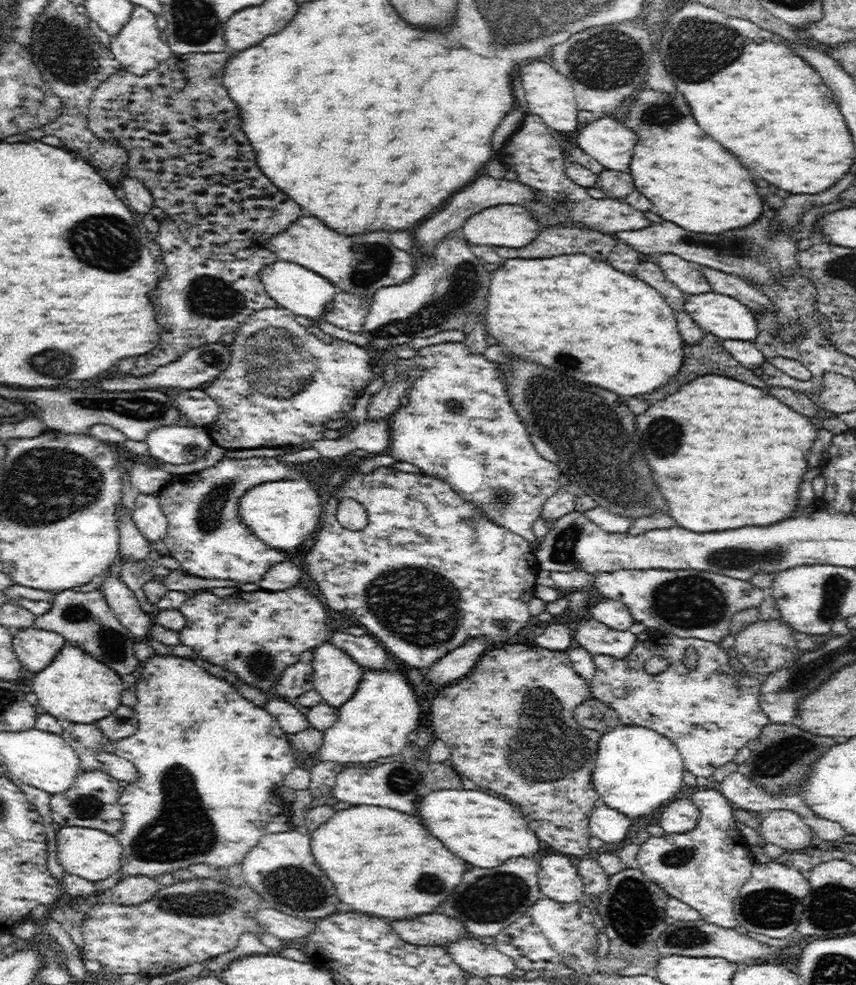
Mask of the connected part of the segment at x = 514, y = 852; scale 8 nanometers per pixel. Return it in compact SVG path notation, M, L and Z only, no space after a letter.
M436 790L422 798L420 816L428 830L438 836L444 846L470 864L492 868L510 856L530 856L538 852L539 838L522 812L512 804L486 794L486 790Z

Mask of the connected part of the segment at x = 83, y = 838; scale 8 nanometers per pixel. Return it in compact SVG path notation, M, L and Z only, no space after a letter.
M62 827L57 831L57 859L65 874L75 874L96 882L119 871L123 846L116 835L108 834L97 828Z

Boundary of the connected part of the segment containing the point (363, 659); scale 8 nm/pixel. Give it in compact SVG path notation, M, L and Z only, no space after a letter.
M335 632L330 641L336 648L341 648L364 669L386 669L388 653L385 645L370 634L354 636L348 632Z

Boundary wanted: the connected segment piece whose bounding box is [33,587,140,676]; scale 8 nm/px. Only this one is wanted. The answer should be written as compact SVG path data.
M99 587L93 592L74 592L73 589L66 589L56 593L51 610L37 616L33 627L57 632L67 643L89 652L96 660L102 660L102 664L110 666L120 676L132 674L140 663L136 660L132 648L134 636L126 630L118 618L115 618Z

